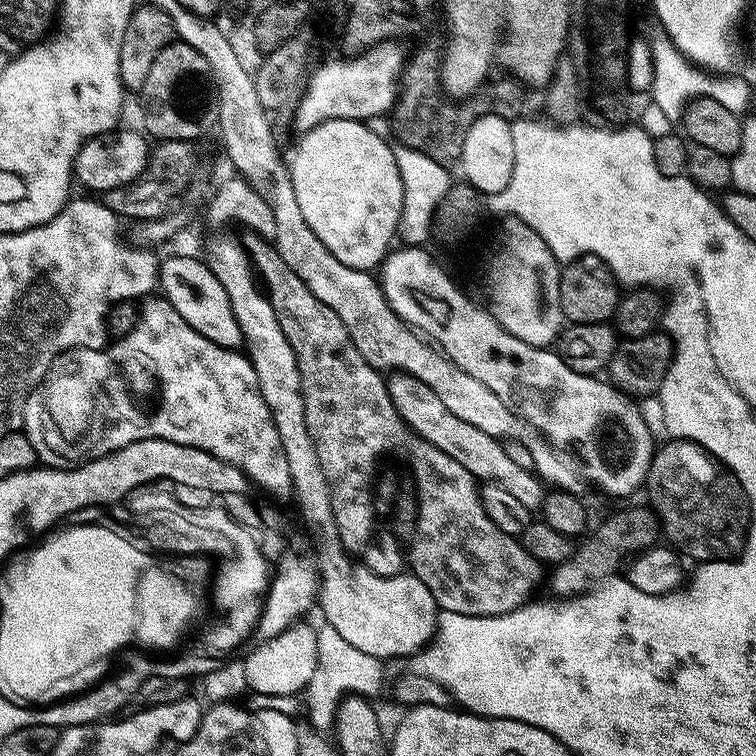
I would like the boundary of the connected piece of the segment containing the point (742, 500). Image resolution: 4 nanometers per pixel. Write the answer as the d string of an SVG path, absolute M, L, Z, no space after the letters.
M668 438L665 441L661 448L659 445L652 453L652 465L646 481L648 496L656 503L655 511L658 516L660 511L660 516L664 519L665 530L670 535L677 536L680 540L689 540L690 543L705 548L708 554L715 554L720 558L739 553L748 540L750 519L748 495L745 494L744 487L729 469L706 449L701 448L695 440Z

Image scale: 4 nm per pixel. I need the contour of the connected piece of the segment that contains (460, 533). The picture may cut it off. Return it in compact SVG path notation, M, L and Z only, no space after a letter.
M410 430L404 434L404 440L396 444L396 454L401 452L406 454L416 482L416 532L408 560L413 575L430 590L437 607L441 611L467 616L501 616L523 607L542 578L543 563L513 533L502 531L489 518L483 501L480 501L480 490L472 472L428 440L412 435Z

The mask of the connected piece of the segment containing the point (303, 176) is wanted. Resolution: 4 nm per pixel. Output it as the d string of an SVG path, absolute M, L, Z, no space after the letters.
M327 120L322 122L299 137L300 145L296 148L296 157L290 160L292 185L294 186L294 194L298 198L298 206L302 210L302 218L308 223L310 230L314 230L316 237L330 250L330 254L334 254L334 258L338 258L338 262L363 272L379 269L380 265L384 263L385 256L393 247L392 239L395 241L398 236L396 227L402 214L402 194L404 193L402 174L396 161L393 145L388 145L378 133L371 132L368 128L371 127L363 120Z

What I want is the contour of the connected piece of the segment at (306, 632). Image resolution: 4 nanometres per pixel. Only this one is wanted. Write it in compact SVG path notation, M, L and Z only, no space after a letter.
M297 622L291 624L286 630L282 630L282 634L272 636L268 640L257 643L257 648L242 660L247 687L256 692L261 692L264 696L277 696L283 698L286 696L296 696L303 693L310 678L313 677L315 667L318 666L318 640L319 634L315 627L304 624L308 622Z

